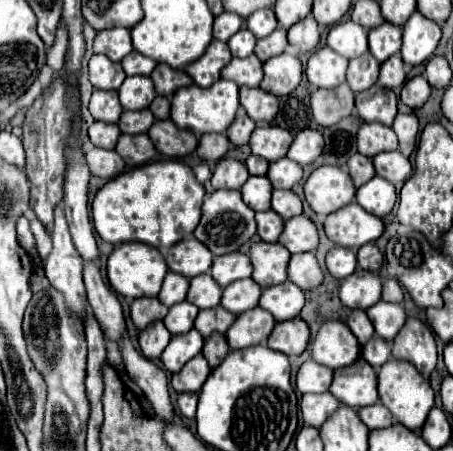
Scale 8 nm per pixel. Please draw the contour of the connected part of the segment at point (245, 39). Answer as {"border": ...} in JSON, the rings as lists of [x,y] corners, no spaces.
{"border":[[[242,28],[228,40],[232,56],[238,56],[238,58],[246,58],[248,54],[252,54],[254,44],[256,44],[256,36],[248,28]]]}

